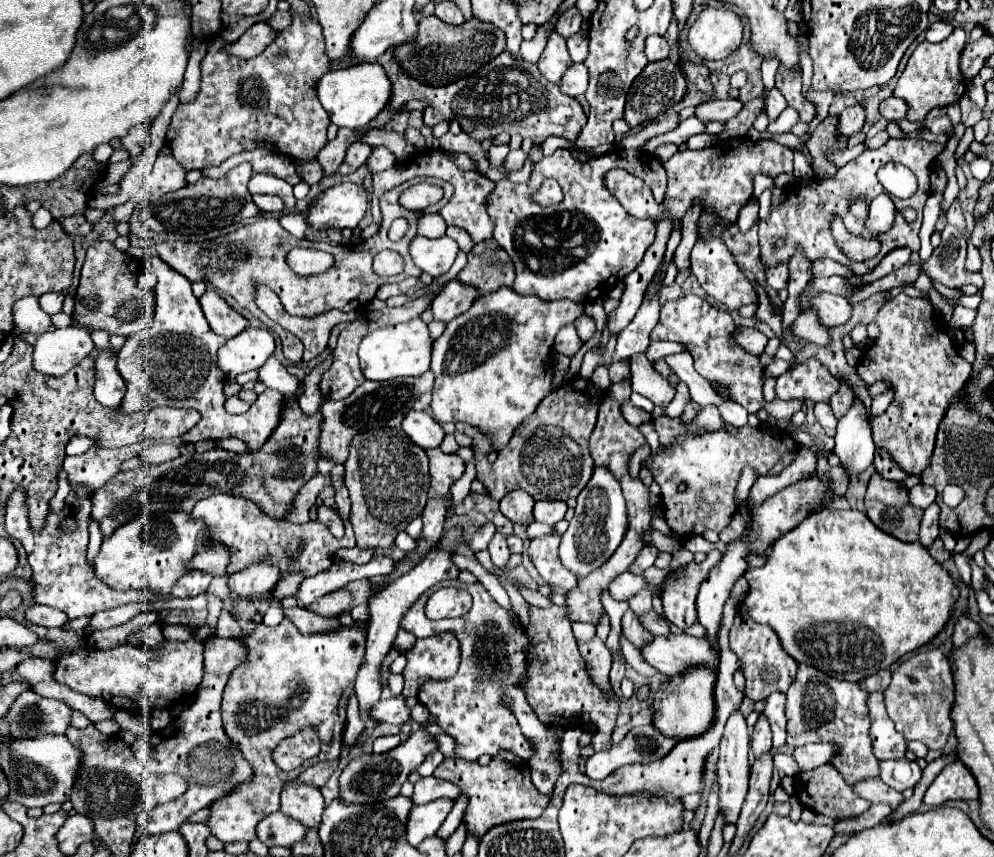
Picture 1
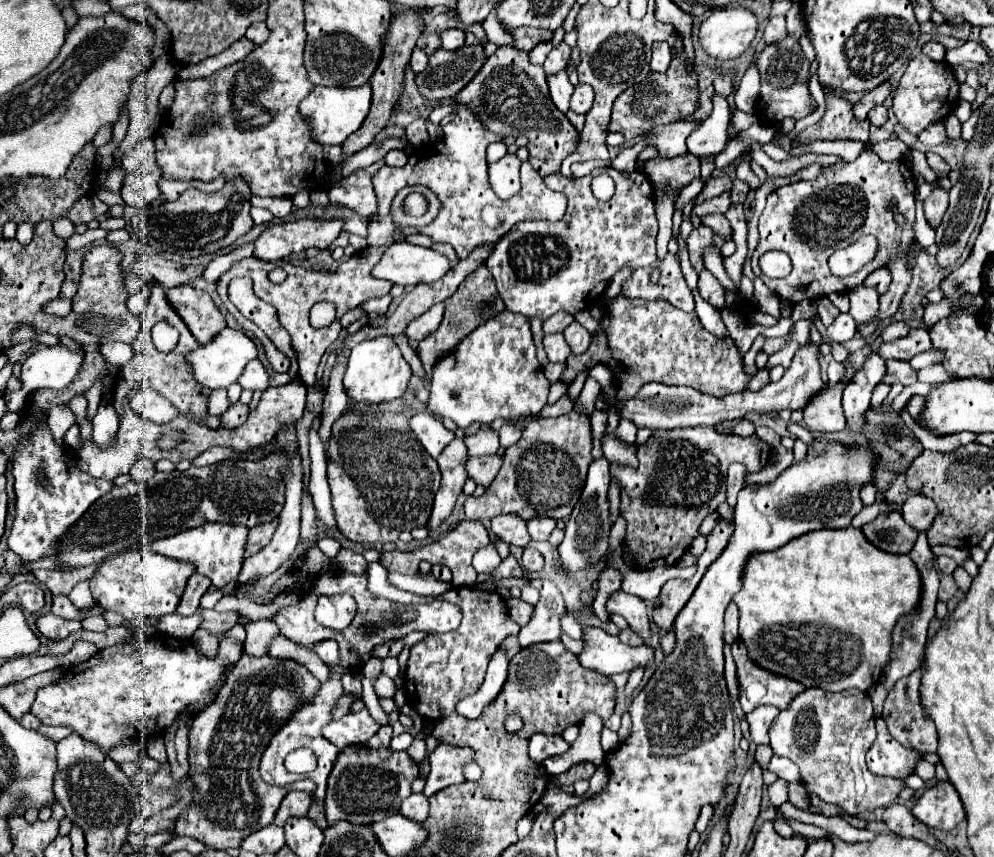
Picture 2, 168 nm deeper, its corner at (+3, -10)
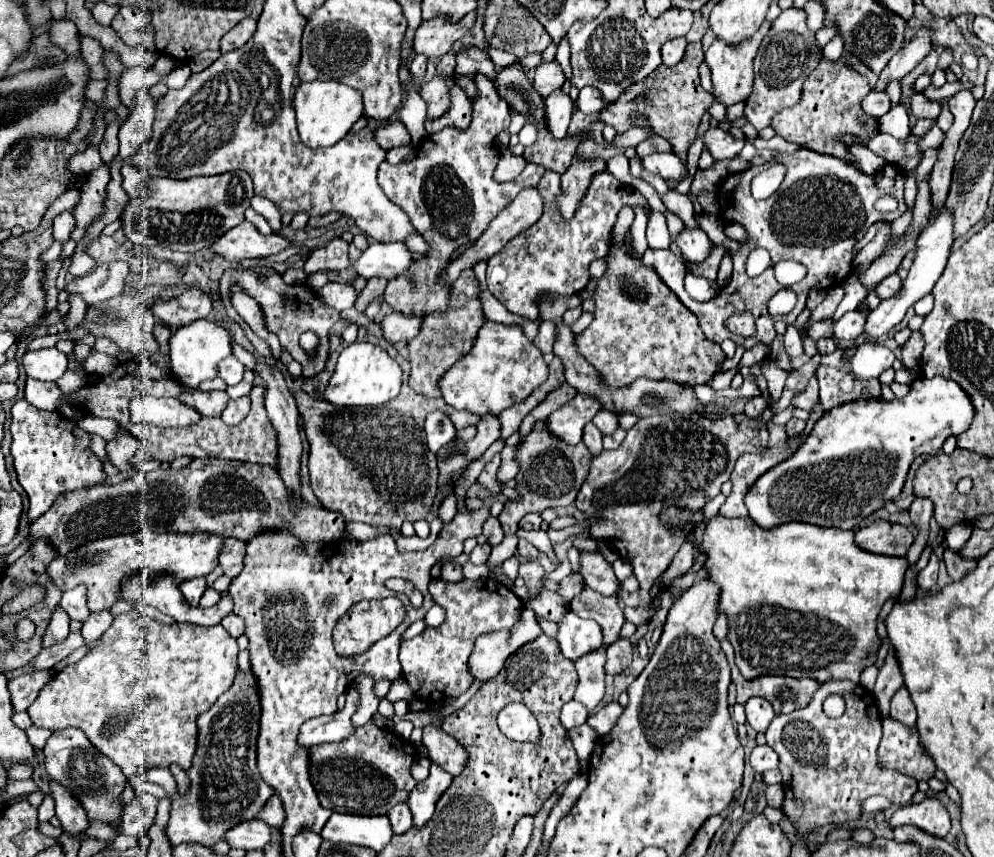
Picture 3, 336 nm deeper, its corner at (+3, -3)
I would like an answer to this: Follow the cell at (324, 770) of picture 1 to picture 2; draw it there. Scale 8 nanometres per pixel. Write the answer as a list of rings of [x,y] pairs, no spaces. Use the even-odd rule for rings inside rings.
[[[289,792],[281,802],[281,808],[277,810],[275,824],[283,826],[287,822],[287,816],[307,816],[311,804],[309,798],[311,798],[309,792]]]

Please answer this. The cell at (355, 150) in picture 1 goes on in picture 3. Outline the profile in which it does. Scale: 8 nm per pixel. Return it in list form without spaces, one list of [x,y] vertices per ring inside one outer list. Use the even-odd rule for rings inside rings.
[[[393,121],[375,131],[375,141],[383,149],[393,149],[393,147],[401,147],[401,145],[411,145],[411,135],[403,123]]]

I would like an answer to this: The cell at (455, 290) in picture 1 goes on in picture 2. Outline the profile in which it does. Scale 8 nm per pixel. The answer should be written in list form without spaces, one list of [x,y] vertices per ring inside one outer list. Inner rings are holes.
[[[435,304],[433,308],[429,308],[425,314],[413,318],[407,328],[405,328],[405,336],[409,340],[417,340],[421,342],[425,336],[429,336],[433,330],[437,330],[437,326],[441,324],[441,316],[443,316],[443,304]]]

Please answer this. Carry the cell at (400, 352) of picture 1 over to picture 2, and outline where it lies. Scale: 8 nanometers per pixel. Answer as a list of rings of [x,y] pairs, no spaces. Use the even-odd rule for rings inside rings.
[[[379,336],[367,342],[361,342],[353,348],[349,366],[343,378],[345,394],[351,402],[367,402],[367,404],[387,404],[397,400],[407,390],[407,382],[411,378],[411,368],[405,362],[401,350],[389,336]]]

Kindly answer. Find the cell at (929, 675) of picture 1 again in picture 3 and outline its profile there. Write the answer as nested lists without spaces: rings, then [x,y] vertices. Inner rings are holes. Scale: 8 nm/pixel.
[[[901,687],[893,699],[891,699],[891,719],[907,725],[907,727],[915,727],[917,725],[917,713],[915,713],[915,705],[909,697],[909,691],[905,687]]]

